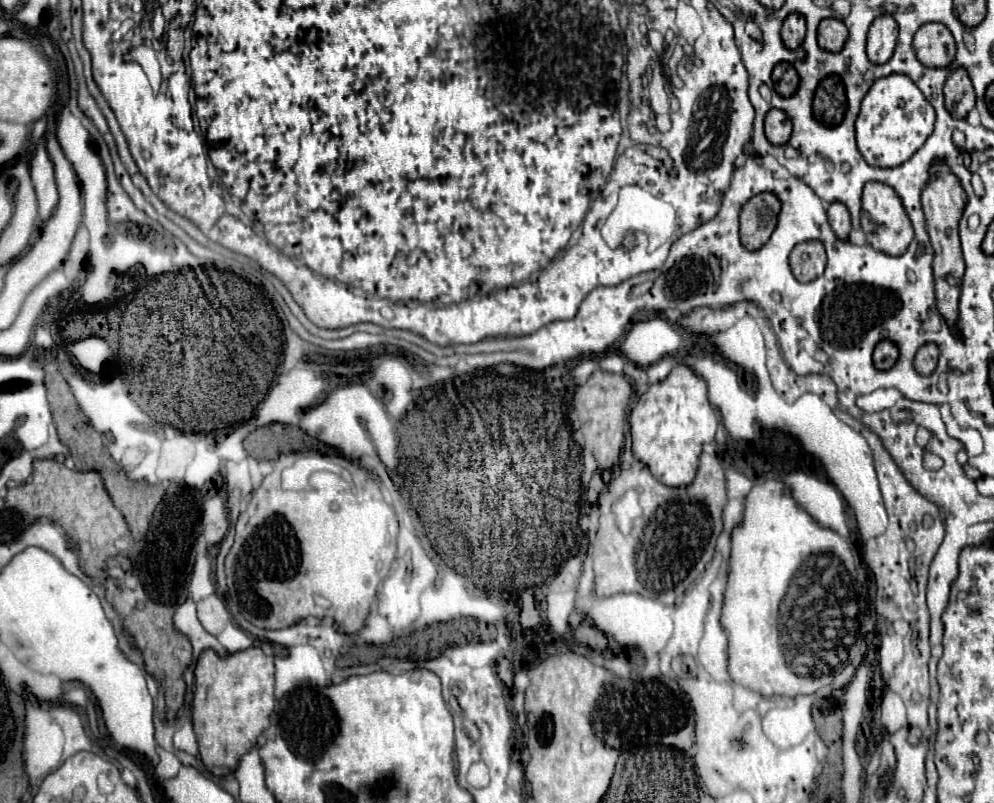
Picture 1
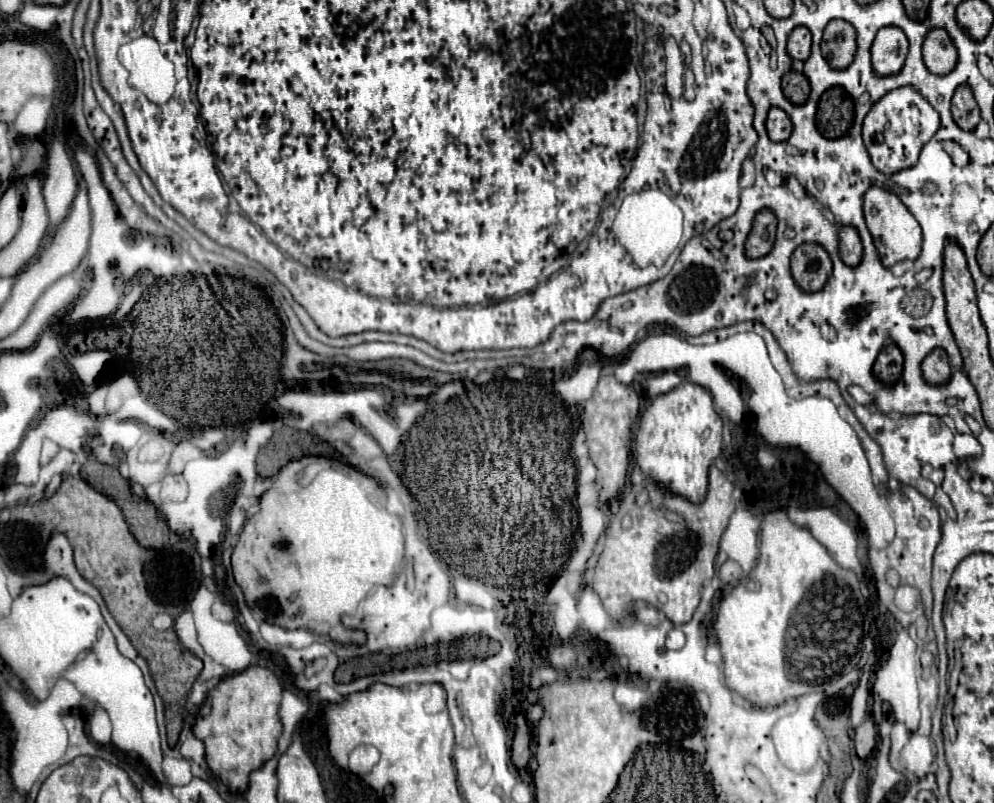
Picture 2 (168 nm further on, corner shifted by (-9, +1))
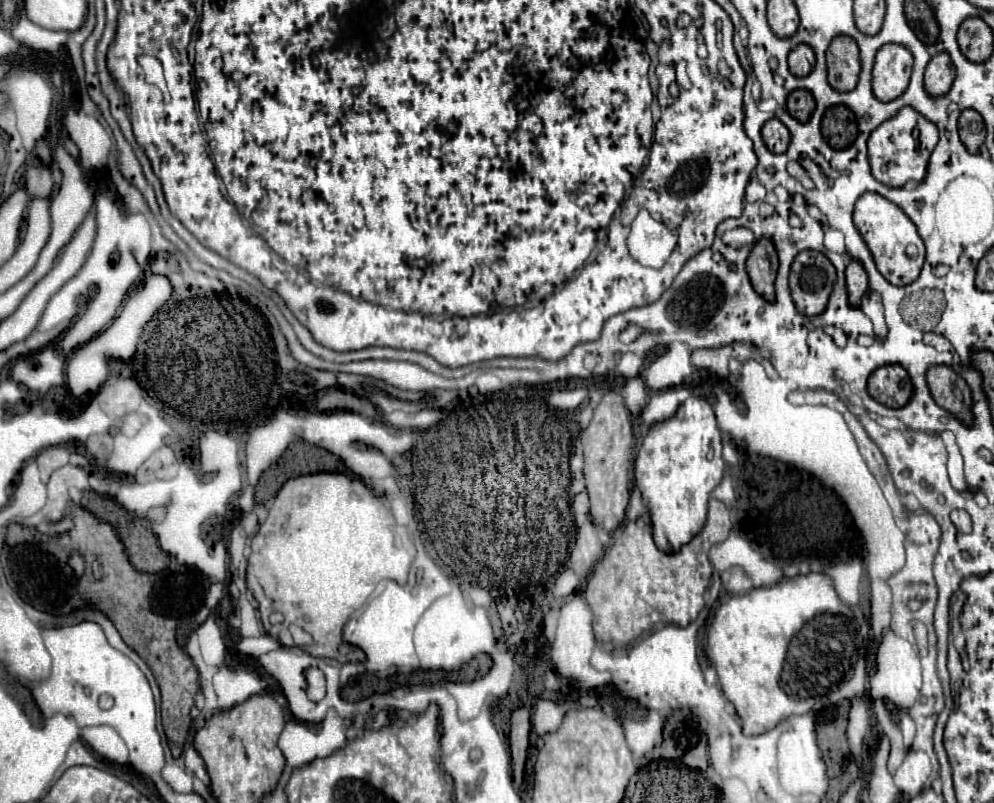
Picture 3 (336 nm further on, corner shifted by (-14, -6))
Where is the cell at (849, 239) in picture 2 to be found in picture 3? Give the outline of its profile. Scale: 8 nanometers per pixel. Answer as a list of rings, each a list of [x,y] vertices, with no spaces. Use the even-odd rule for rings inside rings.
[[[855,258],[849,260],[847,264],[847,288],[849,288],[849,298],[853,306],[861,304],[861,298],[867,294],[867,272],[863,268],[863,264]]]

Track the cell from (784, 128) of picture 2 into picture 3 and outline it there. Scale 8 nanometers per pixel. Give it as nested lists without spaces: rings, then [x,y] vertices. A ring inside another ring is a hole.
[[[777,118],[765,122],[761,136],[773,154],[783,154],[791,142],[791,134],[789,134],[787,126],[783,126],[783,122],[779,122]]]

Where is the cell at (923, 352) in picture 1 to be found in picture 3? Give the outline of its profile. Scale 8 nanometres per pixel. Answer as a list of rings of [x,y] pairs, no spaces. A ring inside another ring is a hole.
[[[933,366],[927,370],[927,384],[931,390],[933,400],[949,410],[951,414],[957,414],[957,418],[969,422],[971,416],[971,390],[967,386],[967,382],[951,368],[951,366]]]

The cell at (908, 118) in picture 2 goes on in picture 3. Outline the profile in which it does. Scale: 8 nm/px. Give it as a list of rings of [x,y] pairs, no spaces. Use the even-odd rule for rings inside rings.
[[[903,106],[893,118],[885,120],[879,128],[875,128],[869,136],[869,162],[871,162],[871,172],[873,176],[887,184],[887,186],[905,186],[907,182],[921,182],[927,174],[927,160],[939,140],[939,128],[923,118],[917,110],[911,106]]]

